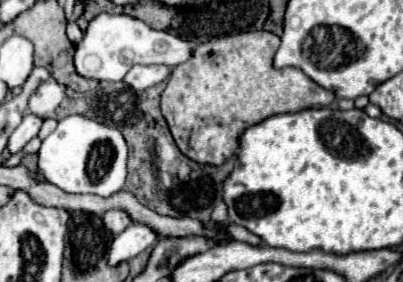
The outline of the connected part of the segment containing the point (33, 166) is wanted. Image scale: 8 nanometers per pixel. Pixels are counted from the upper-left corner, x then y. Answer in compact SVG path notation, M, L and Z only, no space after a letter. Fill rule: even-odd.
M34 153L34 155L24 155L24 157L22 157L22 165L30 171L30 175L34 175L34 179L46 183L44 175L38 171L38 155L36 155L36 153Z

